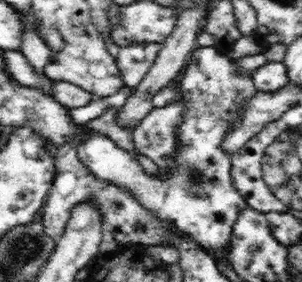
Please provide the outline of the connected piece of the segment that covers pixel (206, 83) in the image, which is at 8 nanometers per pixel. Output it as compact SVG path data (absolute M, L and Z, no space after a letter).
M196 47L190 52L187 59L188 65L182 76L180 93L181 101L185 102L184 118L178 124L178 152L170 158L166 171L166 178L160 179L157 176L147 174L134 155L123 148L120 148L113 140L107 139L99 134L88 134L86 138L82 138L82 144L76 146L80 161L98 177L104 181L108 181L122 189L128 189L140 204L150 209L152 215L160 217L168 223L176 226L177 232L189 233L192 241L202 247L206 252L212 249L220 259L227 262L227 258L222 254L228 249L230 244L230 234L232 234L232 225L237 221L236 217L248 207L242 195L235 191L232 177L230 174L232 154L223 151L221 142L223 136L233 129L233 122L241 117L244 106L248 104L250 98L256 96L251 72L248 74L240 74L235 67L234 61L231 60L226 53L220 52L216 47Z

